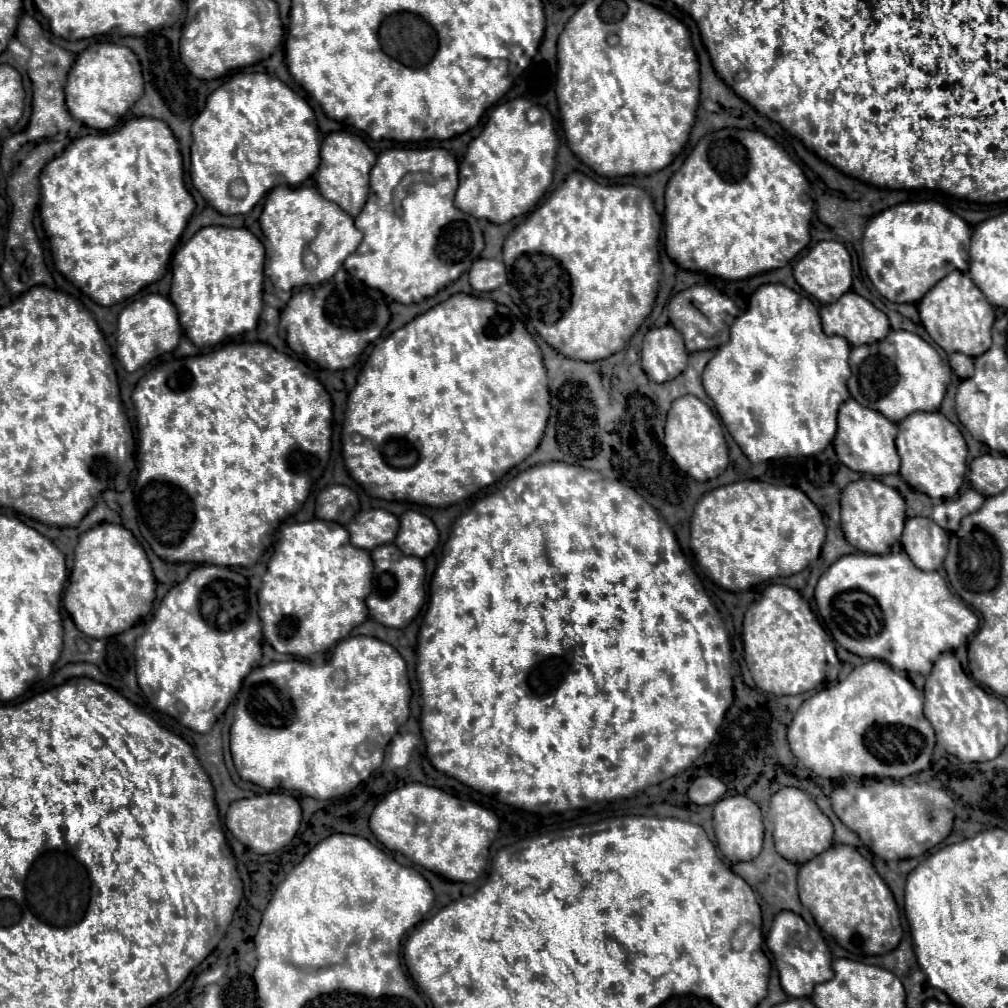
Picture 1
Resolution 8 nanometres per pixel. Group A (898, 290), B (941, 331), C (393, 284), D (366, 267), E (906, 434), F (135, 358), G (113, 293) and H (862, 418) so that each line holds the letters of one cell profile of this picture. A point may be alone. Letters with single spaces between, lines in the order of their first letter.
A
B
C D
E
F
G
H

